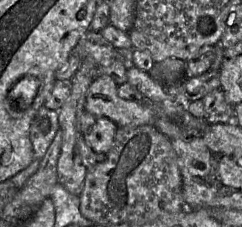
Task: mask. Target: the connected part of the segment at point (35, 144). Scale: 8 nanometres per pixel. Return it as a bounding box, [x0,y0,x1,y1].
[29,106,59,160]

